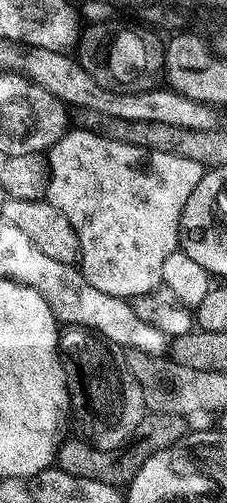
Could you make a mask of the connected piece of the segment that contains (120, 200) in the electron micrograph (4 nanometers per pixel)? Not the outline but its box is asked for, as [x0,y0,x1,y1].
[46,127,203,300]

